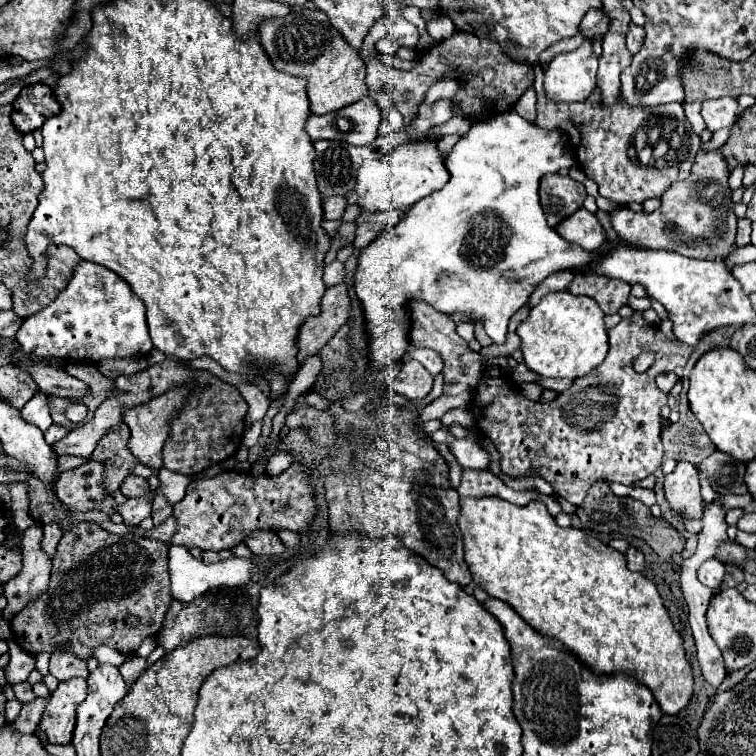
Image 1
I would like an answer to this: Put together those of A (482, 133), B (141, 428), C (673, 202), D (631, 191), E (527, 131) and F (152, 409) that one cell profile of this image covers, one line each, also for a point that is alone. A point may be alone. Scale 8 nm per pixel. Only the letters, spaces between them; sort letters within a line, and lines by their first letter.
A E
B F
C
D

